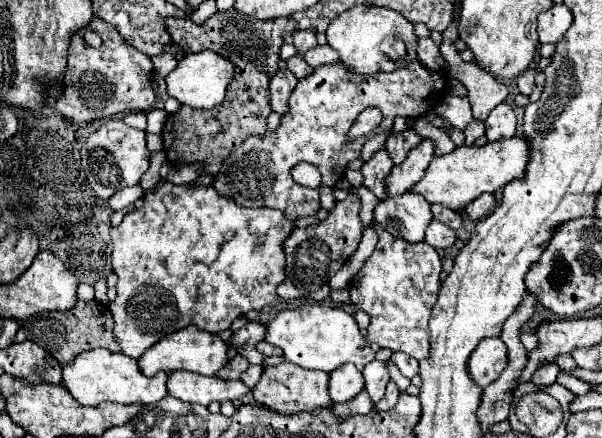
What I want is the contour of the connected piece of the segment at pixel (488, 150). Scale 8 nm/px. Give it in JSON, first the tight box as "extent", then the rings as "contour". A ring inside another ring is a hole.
{"extent":[414,134,530,210],"contour":[[[516,134],[506,140],[488,142],[482,148],[476,146],[460,146],[452,150],[450,154],[436,156],[430,166],[426,168],[426,174],[418,184],[414,184],[414,192],[422,194],[430,204],[442,204],[450,210],[462,210],[466,204],[476,200],[484,192],[496,192],[504,184],[508,184],[514,178],[520,178],[526,174],[526,166],[530,162],[530,142],[524,134]]]}

